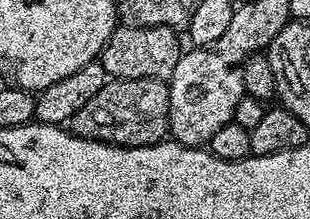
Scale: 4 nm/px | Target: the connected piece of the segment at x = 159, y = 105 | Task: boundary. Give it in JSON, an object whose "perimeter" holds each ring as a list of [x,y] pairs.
{"perimeter":[[[111,79],[95,96],[86,103],[78,113],[66,123],[68,131],[72,131],[82,139],[92,139],[108,143],[114,147],[148,147],[154,143],[162,143],[168,138],[169,128],[169,89],[161,79]]]}

